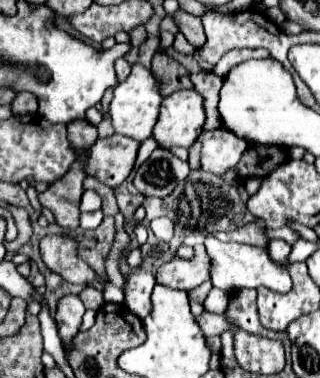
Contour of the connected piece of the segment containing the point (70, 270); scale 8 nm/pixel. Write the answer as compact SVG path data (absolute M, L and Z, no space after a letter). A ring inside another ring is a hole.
M48 235L40 241L44 263L62 275L68 283L90 285L96 279L96 271L76 257L76 241L70 237Z

